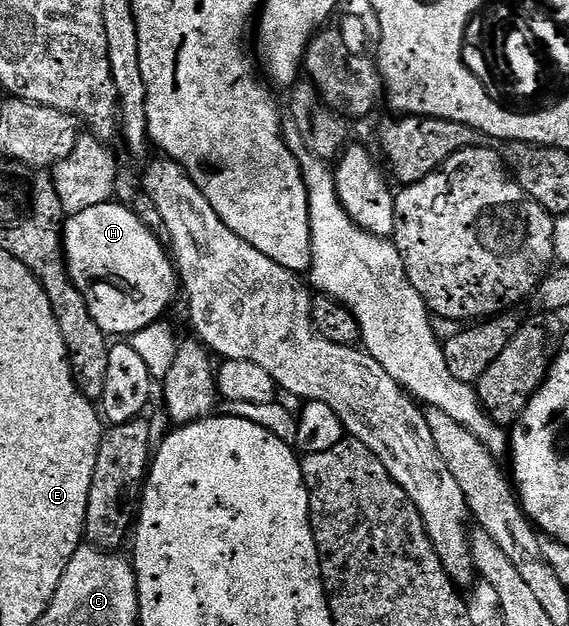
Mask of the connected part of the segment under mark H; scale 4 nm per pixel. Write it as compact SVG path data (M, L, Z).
M105 202L102 205L92 206L90 209L82 210L81 213L69 215L64 222L64 259L68 262L70 278L74 282L74 286L78 286L82 298L86 298L86 306L90 310L94 322L98 322L100 329L112 338L135 337L143 328L149 328L150 325L157 323L157 321L163 317L160 315L171 306L172 299L175 298L176 292L178 296L178 273L169 249L161 244L160 240L149 230L147 223L145 223L141 217L139 220L139 218L127 208L128 206L122 202Z

